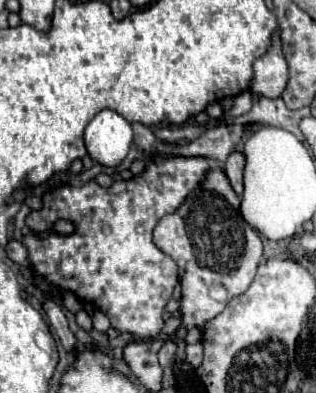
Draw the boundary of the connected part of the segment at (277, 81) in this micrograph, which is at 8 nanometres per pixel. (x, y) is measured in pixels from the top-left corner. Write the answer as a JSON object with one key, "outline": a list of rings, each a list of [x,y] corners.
{"outline":[[[275,29],[275,33],[271,35],[269,51],[261,55],[259,59],[255,59],[253,71],[255,71],[255,77],[251,83],[251,91],[261,97],[279,99],[289,81],[289,71],[287,71],[283,49],[281,49],[281,31],[279,29]]]}

